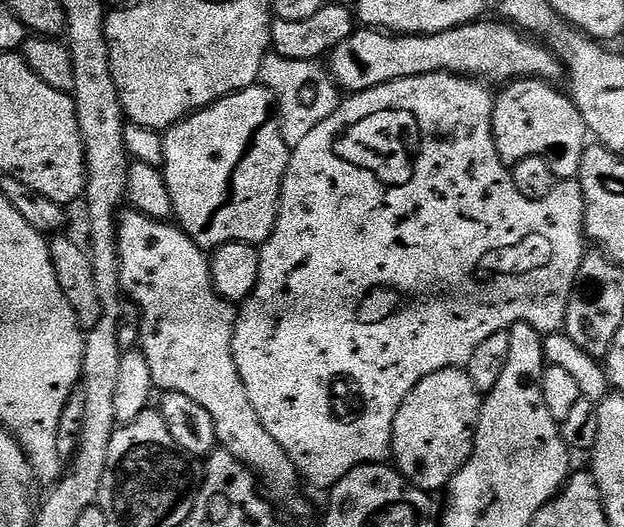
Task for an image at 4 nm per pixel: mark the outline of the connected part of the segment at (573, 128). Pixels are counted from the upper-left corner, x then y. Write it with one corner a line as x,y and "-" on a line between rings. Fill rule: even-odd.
515,79
512,83
508,84
504,88
505,91
502,95
498,94
496,96
494,105
493,105
493,140
495,141
495,149
499,153
502,164
512,165
523,161
527,157
535,157
536,155
541,155
546,159
546,161
551,165
551,169
557,175
558,180
564,181
567,179
577,179
581,173
581,162
585,156
585,148
587,146
587,132
585,129
585,122
583,117
579,113
579,109
573,104
572,98
564,90
556,91
554,84
552,82
546,81
544,79

